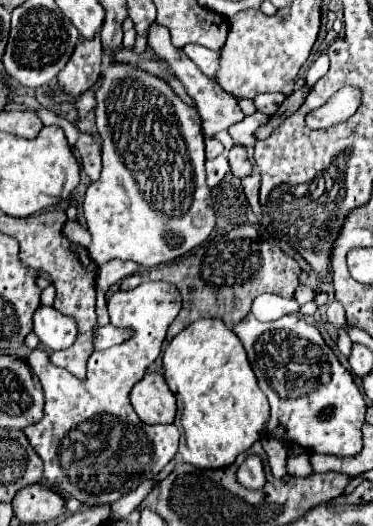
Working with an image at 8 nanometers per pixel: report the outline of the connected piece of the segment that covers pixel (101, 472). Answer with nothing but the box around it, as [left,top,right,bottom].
[25,282,181,506]

